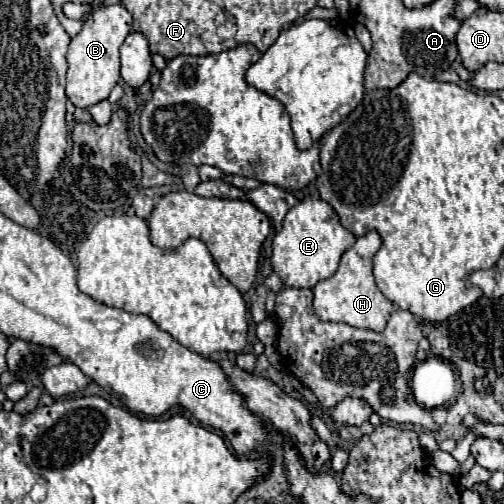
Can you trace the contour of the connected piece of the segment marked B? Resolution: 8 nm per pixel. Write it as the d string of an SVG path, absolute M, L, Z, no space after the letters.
M109 4L95 8L83 22L83 30L71 38L69 50L67 50L67 98L79 106L89 108L105 98L109 98L109 92L113 86L119 84L119 46L125 42L127 34L131 32L133 18L127 8L121 4Z

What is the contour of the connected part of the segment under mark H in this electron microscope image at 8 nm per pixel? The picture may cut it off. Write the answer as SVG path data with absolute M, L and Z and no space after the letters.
M375 230L357 238L357 242L343 254L339 270L313 288L313 308L323 322L345 322L353 328L369 328L375 332L381 332L385 328L395 306L383 296L373 278L373 256L379 248L381 236Z

